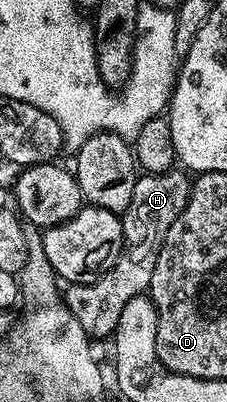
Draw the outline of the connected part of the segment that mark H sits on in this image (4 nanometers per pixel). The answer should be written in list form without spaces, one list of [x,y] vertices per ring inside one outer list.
[[[174,169],[172,171],[163,171],[154,175],[138,174],[137,184],[135,185],[135,194],[131,197],[131,205],[121,215],[121,224],[123,225],[123,235],[125,237],[125,247],[121,250],[121,255],[117,263],[111,269],[107,269],[97,278],[92,279],[89,283],[71,283],[64,288],[63,301],[75,313],[79,325],[94,340],[112,336],[119,325],[119,317],[131,301],[131,297],[144,295],[151,285],[151,273],[155,273],[155,261],[159,261],[159,249],[167,237],[167,233],[178,226],[177,218],[186,214],[190,206],[189,194],[192,193],[193,187],[189,184],[190,176],[184,170]]]

